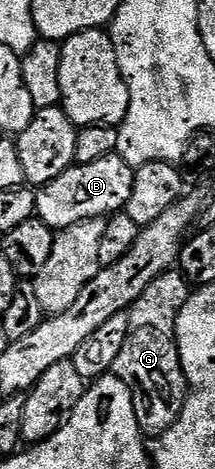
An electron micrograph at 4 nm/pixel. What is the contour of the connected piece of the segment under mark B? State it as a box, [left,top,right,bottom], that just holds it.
[36,153,135,231]

